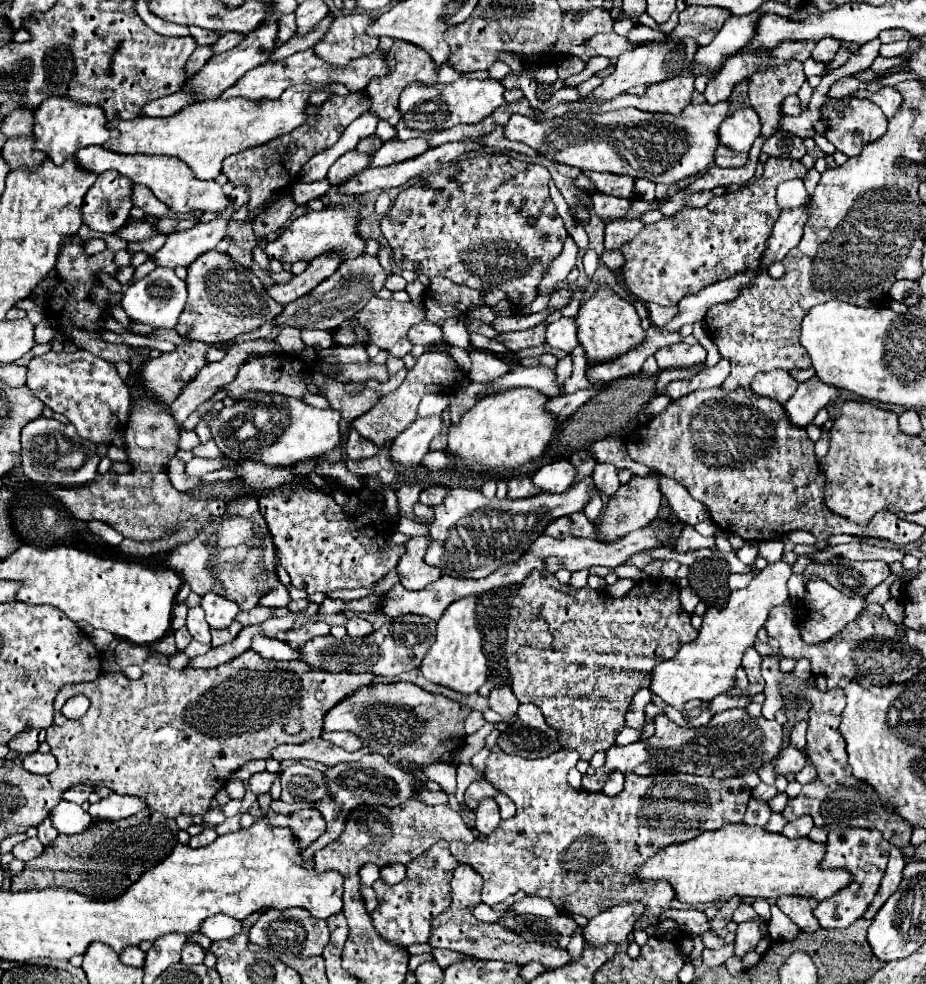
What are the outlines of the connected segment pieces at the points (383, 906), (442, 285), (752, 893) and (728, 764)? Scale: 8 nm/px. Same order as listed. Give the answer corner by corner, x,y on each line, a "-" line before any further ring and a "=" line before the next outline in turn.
439,840
433,848
429,848
429,852
423,852
417,860
407,864
407,876
403,882
385,884
383,880
377,880
373,890
377,892
379,906
371,912
377,934
401,948
417,942
429,942
431,920
449,908
449,884
457,866
459,862
451,856
447,840
=
449,278
431,280
425,298
425,320
443,326
447,318
463,316
473,306
481,306
481,292
449,282
=
743,822
725,824
723,828
703,832
693,840
669,844
637,868
637,876
641,880
667,880
677,894
675,898
691,906
699,902
725,902
735,894
741,898
761,896
771,902
779,896
797,894
821,902
853,884
853,874
847,868
821,868
825,848
825,844
813,842
807,836
791,840
761,826
=
725,710
713,716
703,728
683,728
671,722
665,714
655,718
655,734
635,744
617,746
607,750
607,762
595,772
595,776
583,776
583,790
599,792
613,772
633,772
637,776
655,776
661,772
681,772
713,778
741,776
749,770
759,770
763,760
773,760
781,746
781,724
777,720
749,718
745,710

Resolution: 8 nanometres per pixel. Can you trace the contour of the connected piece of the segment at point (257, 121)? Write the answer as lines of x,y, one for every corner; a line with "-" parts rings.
297,84
287,88
277,100
209,100
185,106
181,112
169,118
147,118
137,120
113,120
113,126
121,132
119,138
105,142
107,150
121,154
167,154
183,160
197,178
213,180
221,174
221,162
225,156
239,154
247,148
255,148
283,136
307,120
307,108
311,94
319,92
311,84

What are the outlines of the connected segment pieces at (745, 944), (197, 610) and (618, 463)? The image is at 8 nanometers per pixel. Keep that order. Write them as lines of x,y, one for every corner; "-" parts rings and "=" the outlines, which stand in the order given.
755,916
753,920
747,920
747,922
741,922
737,926
737,940
735,940
735,954
737,956
743,956
745,952
753,950
757,946
759,940
763,940
763,926
767,924
765,918
761,916
=
195,606
189,610
189,616
187,616
187,630
191,632
191,636
203,644
211,644
211,628
205,620
205,614
203,614
203,608
201,606
=
621,438
599,440
597,444
591,444
591,452
593,452
593,456
595,456
597,462
609,462
615,468
629,468
633,474
649,474
651,472
649,468
645,468
643,464
633,462
627,456
625,442

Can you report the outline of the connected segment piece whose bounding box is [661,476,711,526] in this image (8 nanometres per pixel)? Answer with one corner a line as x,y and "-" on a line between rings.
663,476
661,490
667,496
667,500
669,500
669,504
679,520
683,520
691,526
695,526
699,522
711,522
709,510
705,510
705,506
701,502
691,498
691,494
679,482

